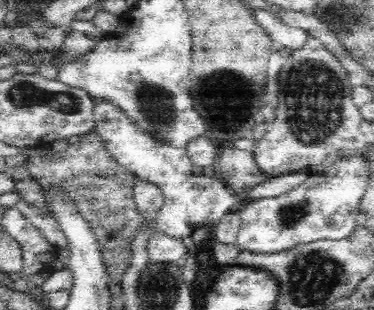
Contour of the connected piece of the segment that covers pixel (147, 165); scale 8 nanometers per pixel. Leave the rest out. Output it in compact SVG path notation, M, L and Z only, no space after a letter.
M94 104L93 129L100 135L106 149L120 165L130 169L137 178L148 180L163 192L162 206L155 216L155 228L173 238L191 237L201 225L214 226L230 212L238 200L221 180L192 175L192 164L184 148L163 146L161 142L138 132L130 119L111 104Z

